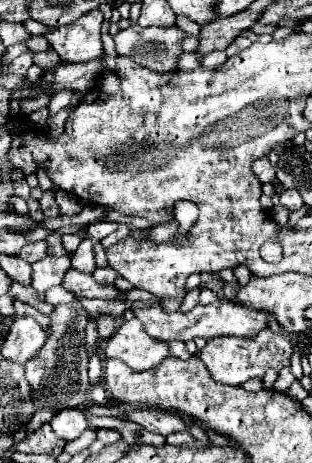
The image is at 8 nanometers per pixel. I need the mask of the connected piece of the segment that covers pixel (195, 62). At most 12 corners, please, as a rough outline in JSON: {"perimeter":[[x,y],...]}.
{"perimeter":[[184,52],[178,70],[200,68],[202,56]]}

